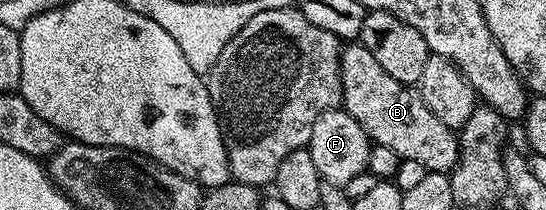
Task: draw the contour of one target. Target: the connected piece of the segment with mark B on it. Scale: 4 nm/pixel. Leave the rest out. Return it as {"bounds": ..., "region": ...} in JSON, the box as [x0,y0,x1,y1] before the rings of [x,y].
{"bounds":[339,41,461,173],"region":[[[351,41],[346,44],[339,52],[339,64],[341,65],[341,85],[343,86],[343,102],[342,110],[347,111],[353,117],[353,121],[357,121],[357,125],[361,125],[361,129],[365,129],[365,133],[371,138],[374,145],[386,145],[389,149],[393,149],[393,153],[397,153],[400,159],[408,159],[409,161],[417,161],[420,165],[425,165],[425,169],[429,171],[442,171],[449,173],[455,168],[459,162],[461,154],[459,149],[459,136],[452,128],[445,125],[445,121],[441,121],[441,117],[437,117],[437,113],[433,113],[433,109],[429,109],[429,105],[425,105],[423,96],[419,94],[414,86],[397,81],[397,77],[389,77],[389,73],[385,73],[385,69],[381,69],[381,64],[373,58],[373,53],[369,53],[369,49],[365,49],[363,44],[358,41]]]}

